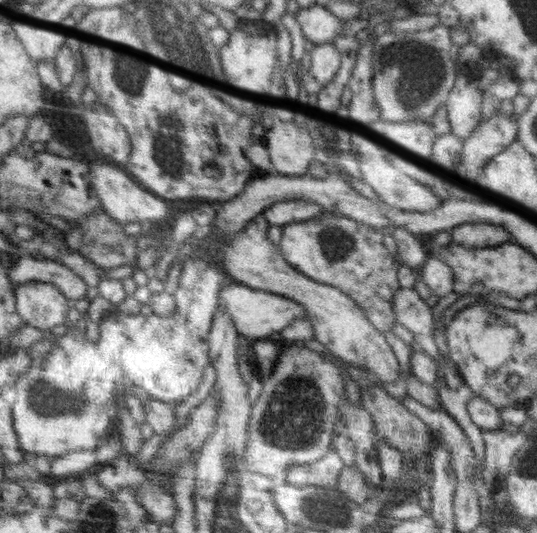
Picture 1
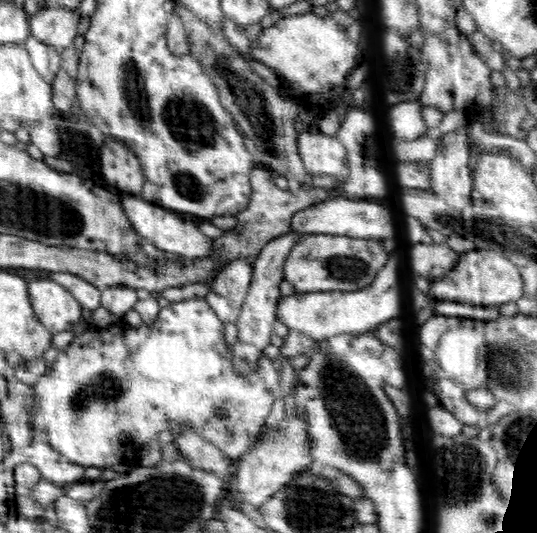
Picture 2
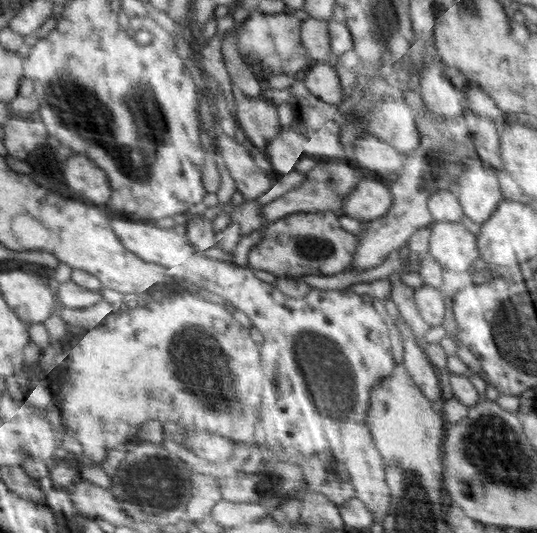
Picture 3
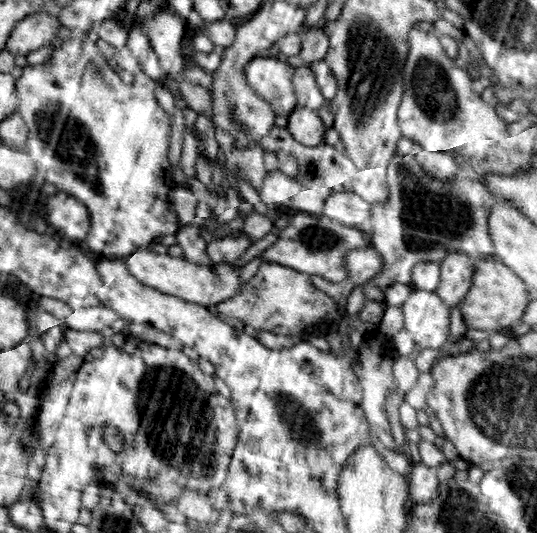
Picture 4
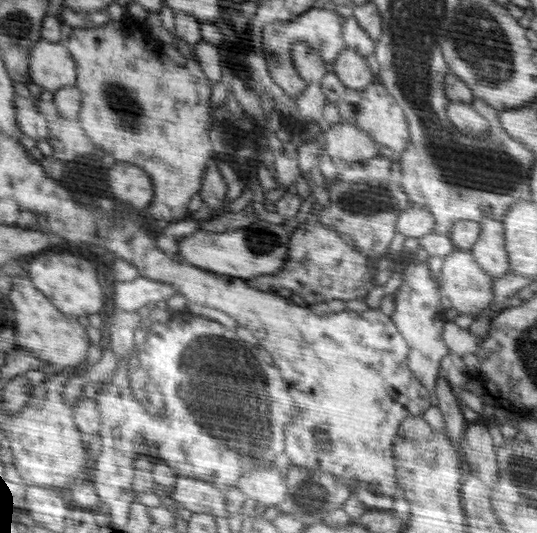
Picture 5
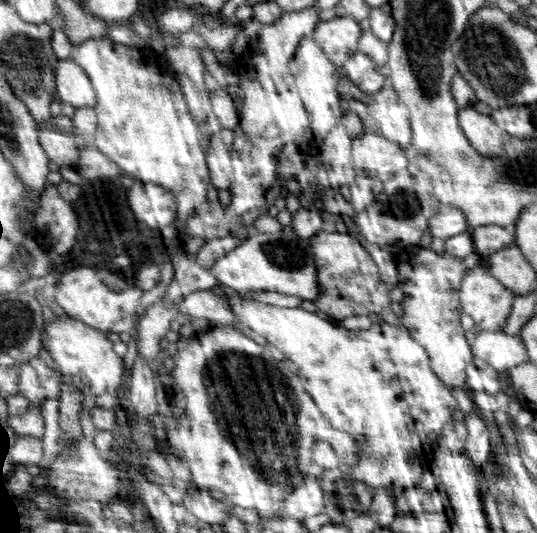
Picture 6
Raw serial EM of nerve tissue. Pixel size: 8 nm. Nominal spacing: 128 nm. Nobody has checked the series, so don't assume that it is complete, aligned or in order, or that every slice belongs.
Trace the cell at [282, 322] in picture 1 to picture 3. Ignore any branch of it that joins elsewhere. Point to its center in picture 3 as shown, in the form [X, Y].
[444, 144]

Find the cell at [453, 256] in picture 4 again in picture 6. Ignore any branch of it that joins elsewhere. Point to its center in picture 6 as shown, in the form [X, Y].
[508, 266]

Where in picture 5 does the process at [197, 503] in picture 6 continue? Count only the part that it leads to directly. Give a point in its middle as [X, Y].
[197, 496]

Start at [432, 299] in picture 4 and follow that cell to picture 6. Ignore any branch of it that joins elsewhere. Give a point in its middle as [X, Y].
[485, 300]

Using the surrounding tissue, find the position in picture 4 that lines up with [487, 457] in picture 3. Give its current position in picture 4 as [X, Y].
[449, 524]

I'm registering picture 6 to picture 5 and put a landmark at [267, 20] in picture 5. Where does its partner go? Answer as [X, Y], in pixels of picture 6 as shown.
[279, 32]

